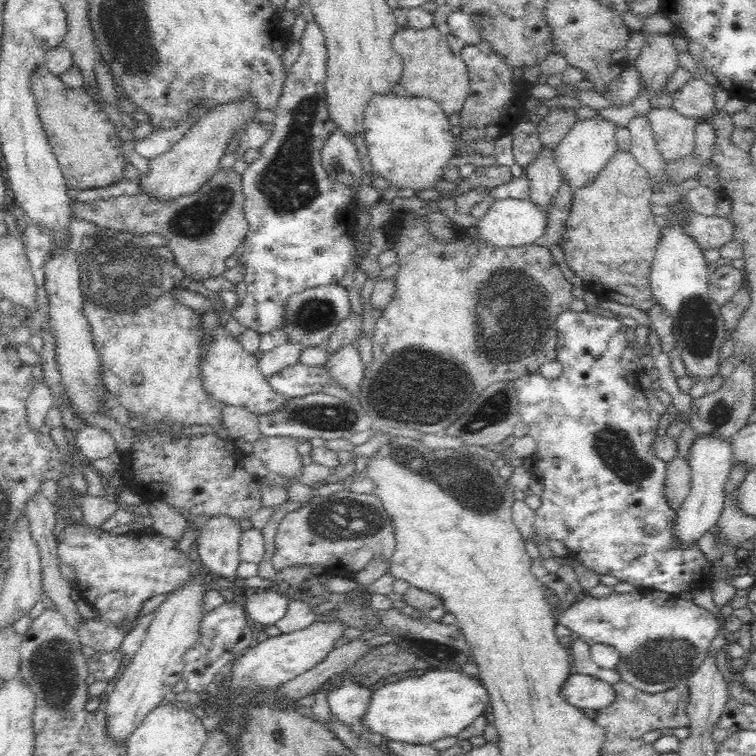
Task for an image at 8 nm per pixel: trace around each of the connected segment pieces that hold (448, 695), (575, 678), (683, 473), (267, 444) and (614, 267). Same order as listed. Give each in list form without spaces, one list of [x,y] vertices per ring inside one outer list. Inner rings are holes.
[[[432,670],[423,676],[389,683],[372,692],[370,706],[364,716],[364,725],[368,727],[369,732],[380,734],[385,739],[404,744],[430,745],[435,740],[460,734],[476,718],[480,718],[488,706],[490,706],[490,695],[476,676],[472,678],[457,670]]]
[[[572,672],[562,686],[562,697],[580,710],[600,710],[614,704],[616,691],[611,683]]]
[[[674,457],[667,462],[664,496],[675,511],[684,504],[690,494],[691,470],[687,458]]]
[[[261,436],[258,440],[252,443],[253,454],[262,461],[262,464],[266,466],[270,476],[285,476],[290,479],[299,479],[302,476],[302,455],[298,453],[298,442],[297,438],[292,437],[266,437]]]
[[[619,149],[590,184],[575,190],[572,210],[566,218],[566,230],[558,242],[568,268],[583,280],[586,290],[598,294],[600,299],[617,301],[624,296],[624,304],[631,304],[645,312],[656,304],[650,287],[650,274],[662,229],[656,225],[650,211],[652,194],[653,185],[648,171],[630,150]]]

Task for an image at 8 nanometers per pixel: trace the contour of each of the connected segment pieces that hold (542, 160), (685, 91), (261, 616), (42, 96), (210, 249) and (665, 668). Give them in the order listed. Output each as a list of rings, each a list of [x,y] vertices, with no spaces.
[[[543,146],[524,171],[528,177],[529,200],[540,207],[548,208],[564,182],[562,171],[554,161],[552,147]]]
[[[693,78],[676,94],[672,94],[673,102],[670,106],[687,118],[709,120],[717,112],[714,90],[715,86]]]
[[[272,590],[258,592],[258,594],[250,591],[242,599],[246,616],[264,626],[274,626],[278,620],[284,618],[291,602],[285,595]]]
[[[40,66],[30,76],[30,89],[36,100],[41,126],[61,168],[67,189],[84,191],[103,188],[124,179],[126,161],[117,126],[110,122],[84,88],[69,89],[58,76]]]
[[[233,167],[224,170],[220,168],[197,192],[177,199],[162,200],[150,197],[146,192],[135,195],[121,195],[104,200],[95,200],[91,203],[72,201],[71,213],[75,218],[93,222],[96,226],[121,231],[132,235],[145,235],[148,233],[162,234],[167,240],[166,246],[172,250],[176,264],[190,278],[204,281],[209,277],[223,276],[226,258],[235,254],[236,248],[245,240],[248,232],[248,221],[244,214],[244,193],[242,191],[243,176],[235,172]]]
[[[641,588],[626,594],[617,594],[614,591],[612,595],[600,599],[587,594],[584,600],[578,601],[557,617],[557,624],[566,626],[573,636],[586,641],[586,644],[608,644],[614,647],[620,658],[616,668],[617,674],[620,674],[623,681],[650,694],[661,693],[686,682],[701,668],[709,654],[708,648],[712,640],[718,636],[721,621],[721,618],[714,617],[692,601],[681,600],[666,592]]]

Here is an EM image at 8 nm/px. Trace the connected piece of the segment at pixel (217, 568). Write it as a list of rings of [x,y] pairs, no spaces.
[[[215,516],[202,526],[196,539],[198,563],[207,574],[217,574],[231,581],[238,577],[242,534],[239,521],[230,516]]]

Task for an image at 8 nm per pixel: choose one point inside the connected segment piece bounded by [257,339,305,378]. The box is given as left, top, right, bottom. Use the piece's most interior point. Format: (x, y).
(286, 353)

